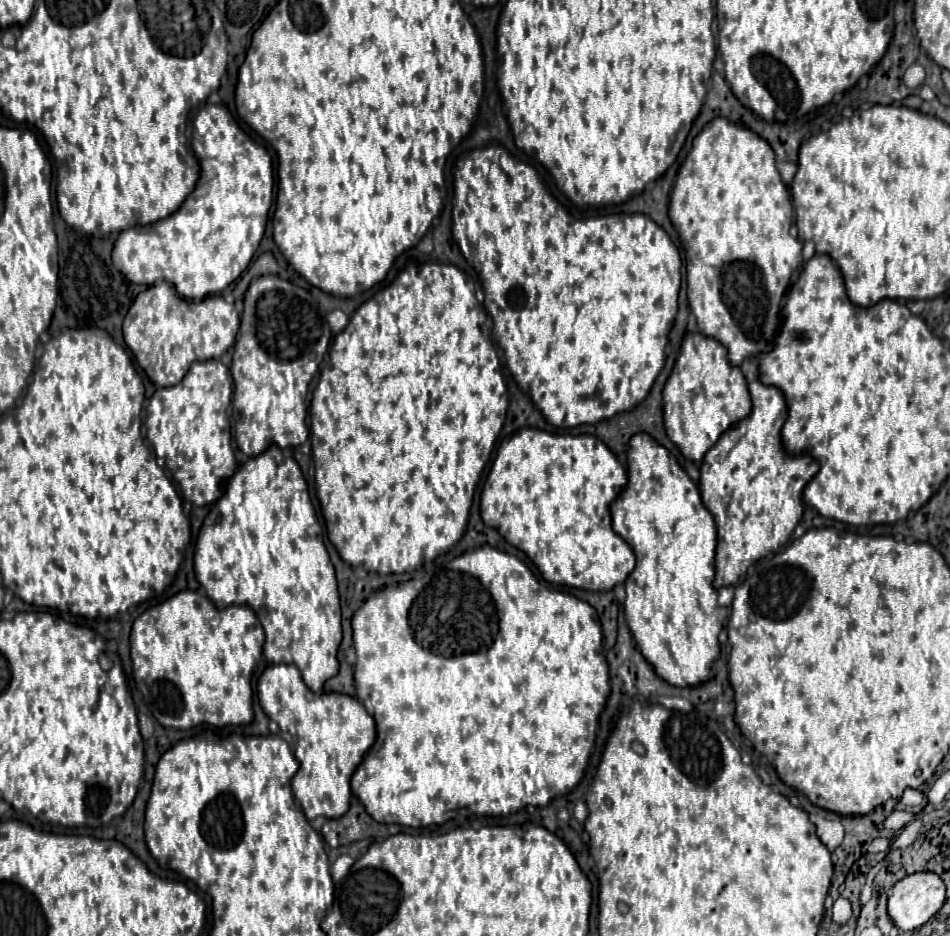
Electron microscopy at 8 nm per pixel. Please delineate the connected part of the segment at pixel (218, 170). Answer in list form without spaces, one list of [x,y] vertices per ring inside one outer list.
[[[203,105],[193,119],[191,149],[201,163],[201,179],[195,191],[185,199],[179,211],[163,221],[147,227],[131,227],[119,233],[113,247],[113,265],[133,283],[153,285],[165,279],[175,285],[177,293],[189,301],[221,293],[249,267],[259,241],[265,233],[265,223],[273,203],[273,159],[269,151],[255,143],[229,115],[225,105]]]

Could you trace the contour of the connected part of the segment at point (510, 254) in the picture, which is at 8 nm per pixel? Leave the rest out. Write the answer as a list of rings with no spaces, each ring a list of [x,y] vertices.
[[[503,147],[477,149],[459,161],[455,171],[455,195],[453,195],[453,239],[461,247],[467,263],[477,271],[483,293],[485,309],[493,319],[493,339],[503,349],[509,371],[513,373],[517,385],[541,411],[547,423],[557,429],[571,429],[579,425],[595,425],[599,421],[611,419],[617,413],[635,409],[651,391],[657,375],[665,365],[665,347],[669,343],[669,329],[677,315],[677,295],[681,287],[681,257],[677,247],[671,243],[669,235],[647,215],[605,215],[591,219],[573,219],[559,201],[555,201],[537,177],[537,171],[513,159]]]

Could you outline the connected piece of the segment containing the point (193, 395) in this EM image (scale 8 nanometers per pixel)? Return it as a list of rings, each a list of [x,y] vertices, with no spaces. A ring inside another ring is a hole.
[[[221,361],[193,363],[183,381],[175,387],[157,389],[147,405],[147,419],[144,419],[146,439],[153,445],[155,455],[165,461],[167,469],[173,473],[183,497],[195,505],[209,505],[223,493],[223,481],[231,477],[237,469],[237,461],[231,447],[231,425],[227,419],[227,407],[231,403],[231,375]]]

